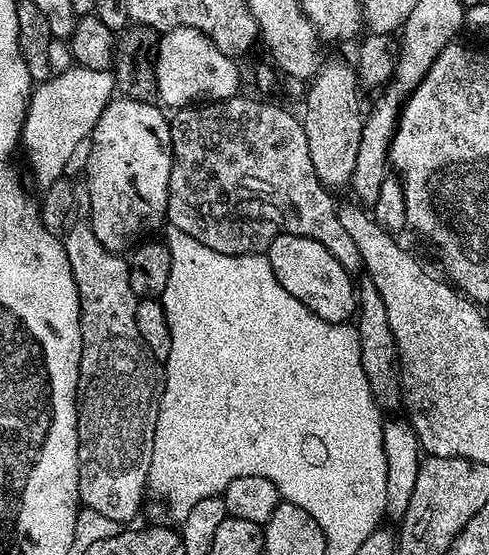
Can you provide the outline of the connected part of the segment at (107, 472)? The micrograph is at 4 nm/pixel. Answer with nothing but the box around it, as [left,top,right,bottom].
[63,218,167,526]

